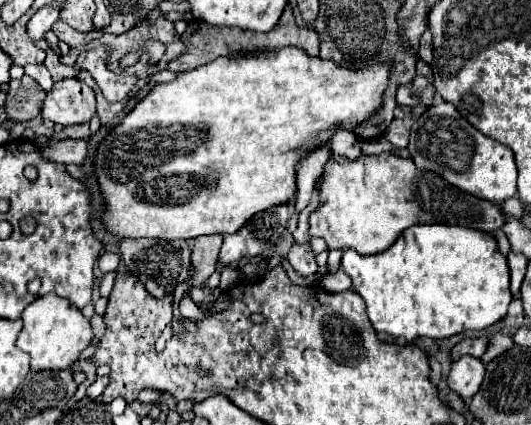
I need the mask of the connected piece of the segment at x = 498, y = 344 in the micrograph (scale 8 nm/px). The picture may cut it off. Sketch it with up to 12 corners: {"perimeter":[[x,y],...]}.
{"perimeter":[[504,333],[490,337],[486,353],[480,357],[490,363],[494,357],[510,349],[512,337]]}

